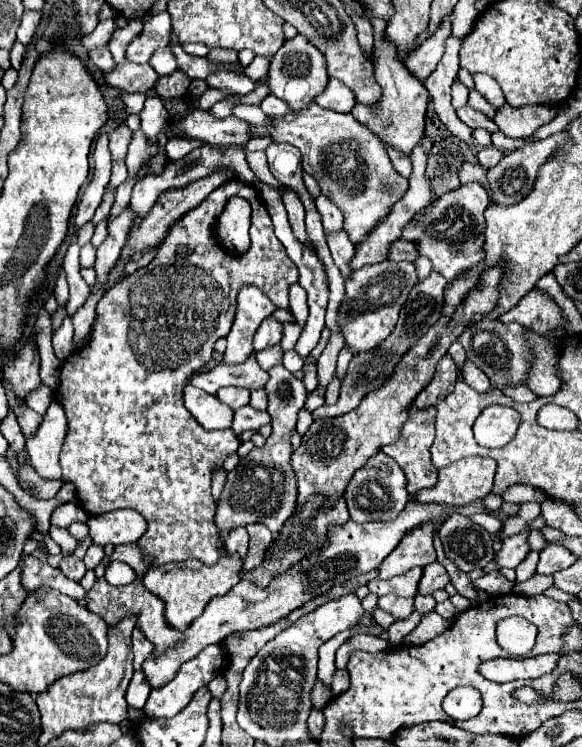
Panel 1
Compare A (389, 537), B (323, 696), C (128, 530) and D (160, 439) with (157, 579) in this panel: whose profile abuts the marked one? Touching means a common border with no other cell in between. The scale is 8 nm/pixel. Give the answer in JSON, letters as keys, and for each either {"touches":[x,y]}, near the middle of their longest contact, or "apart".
{"A":{"touches":[208,602]},"B":"apart","C":"apart","D":{"touches":[187,561]}}

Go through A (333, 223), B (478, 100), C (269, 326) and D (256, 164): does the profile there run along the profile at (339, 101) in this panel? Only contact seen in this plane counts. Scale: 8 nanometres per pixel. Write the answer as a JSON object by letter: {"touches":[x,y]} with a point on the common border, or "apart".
{"A":"apart","B":"apart","C":"apart","D":"apart"}

